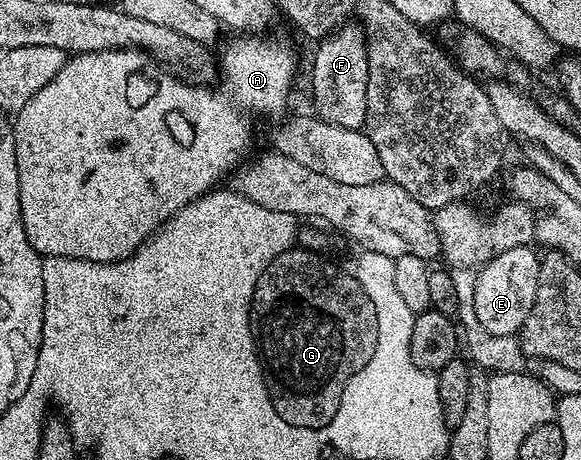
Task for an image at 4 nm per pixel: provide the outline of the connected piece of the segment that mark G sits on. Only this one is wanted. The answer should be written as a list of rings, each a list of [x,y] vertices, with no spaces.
[[[293,247],[275,257],[270,263],[270,267],[266,267],[266,271],[262,271],[262,275],[254,287],[252,310],[248,316],[252,320],[252,338],[256,344],[256,357],[260,360],[260,371],[268,388],[270,399],[274,403],[274,411],[278,411],[278,415],[282,415],[282,419],[286,419],[286,423],[299,429],[318,429],[335,417],[336,409],[340,406],[340,400],[344,394],[344,388],[352,383],[353,377],[362,371],[362,367],[366,367],[366,363],[370,363],[375,343],[378,341],[378,335],[375,333],[377,316],[374,315],[374,305],[370,303],[370,298],[365,291],[362,291],[358,279],[351,272],[343,273],[338,266],[323,261],[319,257],[320,255],[319,252],[310,249]]]

